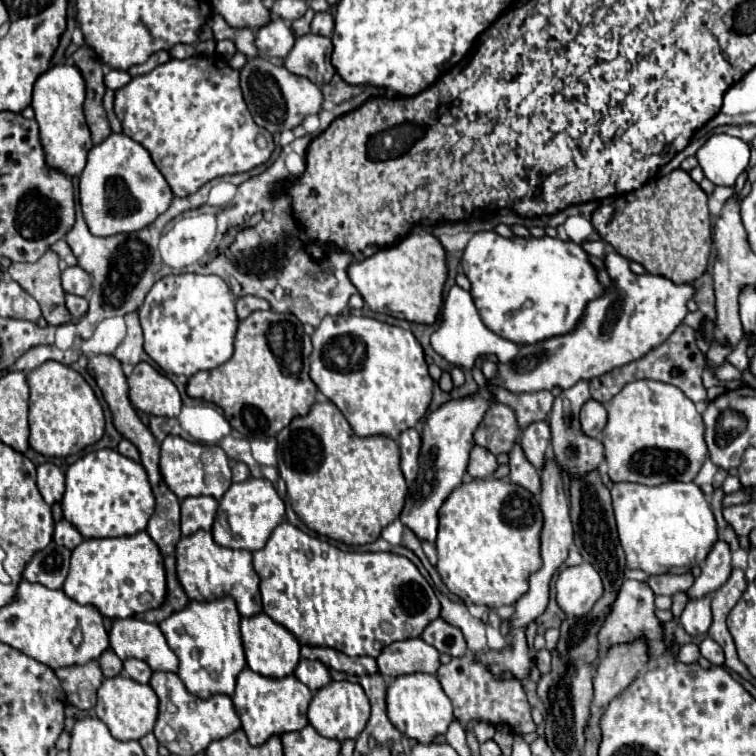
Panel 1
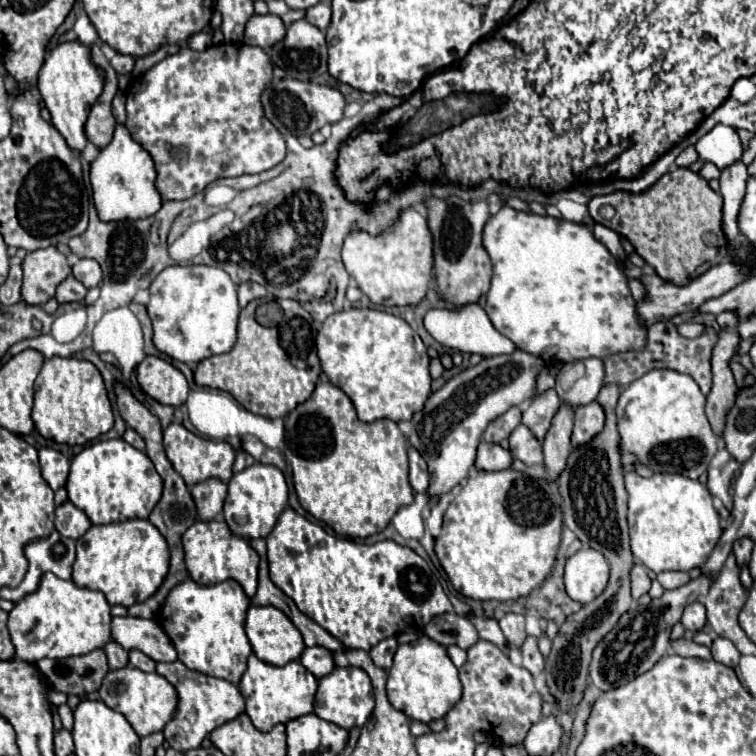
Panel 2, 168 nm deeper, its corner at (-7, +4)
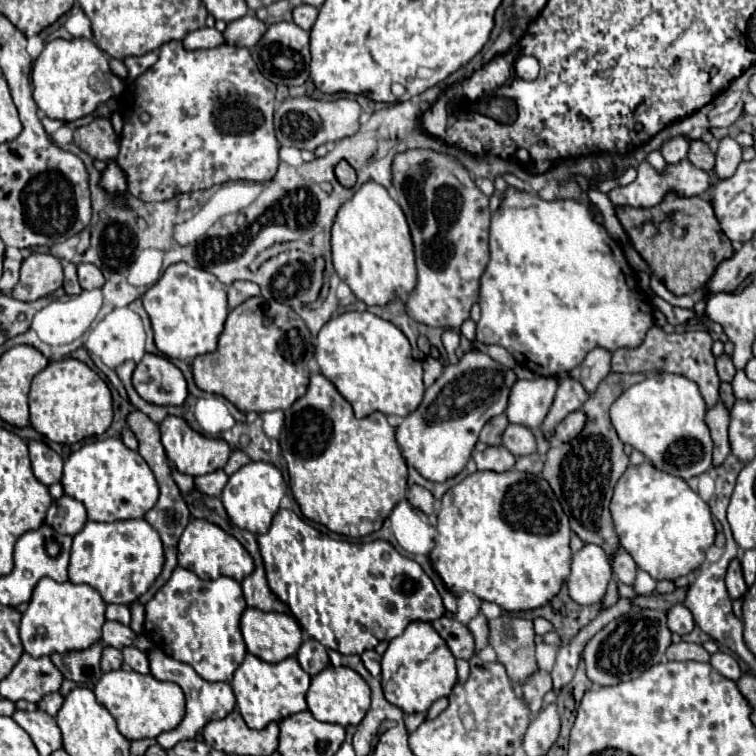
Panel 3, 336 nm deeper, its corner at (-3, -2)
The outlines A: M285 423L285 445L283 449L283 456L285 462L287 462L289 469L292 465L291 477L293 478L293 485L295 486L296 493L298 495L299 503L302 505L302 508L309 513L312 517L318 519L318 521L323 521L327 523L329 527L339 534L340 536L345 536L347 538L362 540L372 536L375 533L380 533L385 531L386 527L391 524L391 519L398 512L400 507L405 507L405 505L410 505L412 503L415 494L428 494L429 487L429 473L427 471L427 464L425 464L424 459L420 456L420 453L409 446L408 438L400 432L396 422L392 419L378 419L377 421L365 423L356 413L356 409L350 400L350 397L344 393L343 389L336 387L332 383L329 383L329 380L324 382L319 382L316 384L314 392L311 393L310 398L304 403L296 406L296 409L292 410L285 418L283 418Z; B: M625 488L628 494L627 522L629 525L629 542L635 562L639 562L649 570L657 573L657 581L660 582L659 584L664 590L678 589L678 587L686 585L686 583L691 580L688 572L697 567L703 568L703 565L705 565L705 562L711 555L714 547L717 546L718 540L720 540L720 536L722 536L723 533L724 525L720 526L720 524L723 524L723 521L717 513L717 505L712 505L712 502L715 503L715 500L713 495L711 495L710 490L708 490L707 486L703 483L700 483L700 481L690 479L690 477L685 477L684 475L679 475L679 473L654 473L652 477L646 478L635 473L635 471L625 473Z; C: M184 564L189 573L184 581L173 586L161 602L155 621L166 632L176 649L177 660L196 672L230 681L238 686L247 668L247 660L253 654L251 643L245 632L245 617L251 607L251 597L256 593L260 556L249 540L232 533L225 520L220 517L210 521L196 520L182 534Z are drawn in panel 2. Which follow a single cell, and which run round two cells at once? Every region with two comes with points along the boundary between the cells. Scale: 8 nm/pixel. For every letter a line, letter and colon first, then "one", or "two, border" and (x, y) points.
A: two, border (409, 446), (407, 450), (408, 482), (415, 493)
B: two, border (687, 572), (684, 570), (664, 570), (657, 574)
C: two, border (188, 576), (199, 584), (206, 585), (215, 584), (225, 578), (233, 578), (250, 598)

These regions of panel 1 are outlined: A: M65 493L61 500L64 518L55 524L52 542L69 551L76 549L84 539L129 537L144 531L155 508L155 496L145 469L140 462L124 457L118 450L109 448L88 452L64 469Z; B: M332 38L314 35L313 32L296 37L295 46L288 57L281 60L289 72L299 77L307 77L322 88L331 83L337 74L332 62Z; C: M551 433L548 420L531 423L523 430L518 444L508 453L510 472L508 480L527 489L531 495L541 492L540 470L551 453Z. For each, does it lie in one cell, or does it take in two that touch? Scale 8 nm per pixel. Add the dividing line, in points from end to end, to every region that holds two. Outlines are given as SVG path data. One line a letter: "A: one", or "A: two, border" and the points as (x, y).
A: two, border (64, 519), (75, 528), (84, 538)
B: one
C: two, border (519, 443), (525, 458), (539, 470)

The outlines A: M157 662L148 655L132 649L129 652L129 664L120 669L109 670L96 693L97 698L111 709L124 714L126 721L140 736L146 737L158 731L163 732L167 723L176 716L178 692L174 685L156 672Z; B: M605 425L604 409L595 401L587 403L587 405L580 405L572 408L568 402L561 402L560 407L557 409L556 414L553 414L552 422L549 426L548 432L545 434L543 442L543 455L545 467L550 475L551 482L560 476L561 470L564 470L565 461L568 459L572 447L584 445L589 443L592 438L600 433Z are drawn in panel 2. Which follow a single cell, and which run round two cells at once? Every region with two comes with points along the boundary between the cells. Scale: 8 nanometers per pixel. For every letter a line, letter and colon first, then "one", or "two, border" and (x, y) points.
A: two, border (129, 664), (147, 672), (155, 672)
B: two, border (574, 408), (570, 435), (570, 443), (573, 446)

